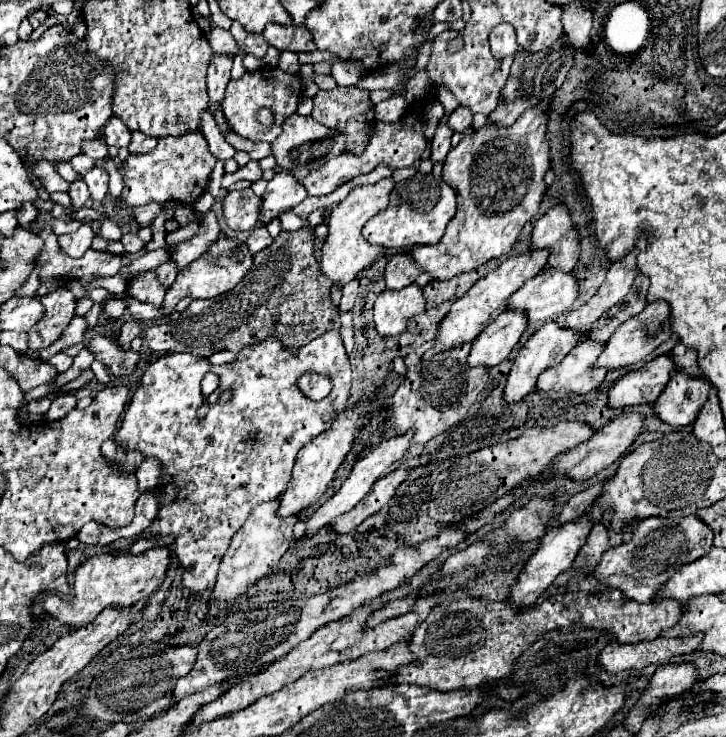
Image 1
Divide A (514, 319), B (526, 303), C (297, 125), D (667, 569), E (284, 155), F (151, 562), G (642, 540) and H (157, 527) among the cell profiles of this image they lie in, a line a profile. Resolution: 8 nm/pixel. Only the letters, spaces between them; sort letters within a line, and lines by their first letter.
A
B
C E
D G
F
H

